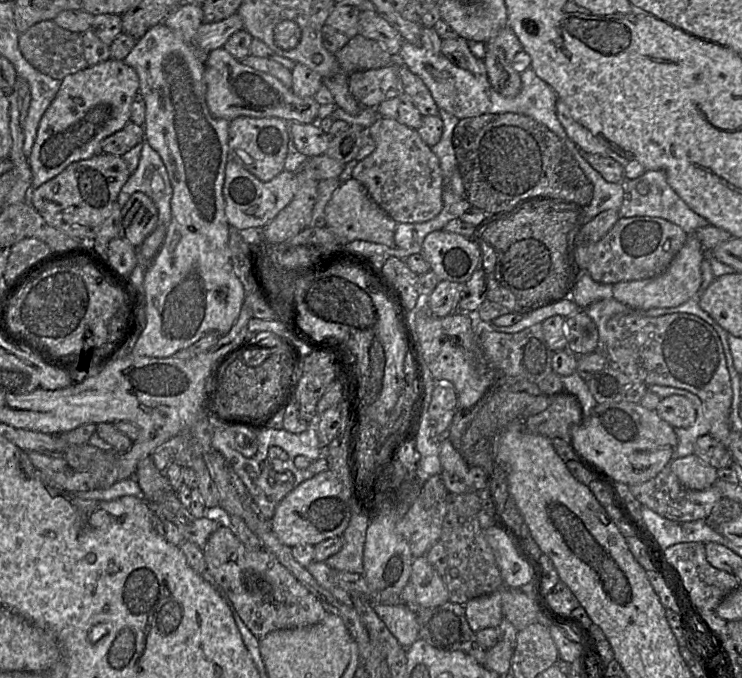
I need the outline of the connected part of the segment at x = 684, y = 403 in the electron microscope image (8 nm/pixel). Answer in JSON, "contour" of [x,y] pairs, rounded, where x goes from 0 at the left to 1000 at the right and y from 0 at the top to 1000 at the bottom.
{"contour":[[[904,583],[891,588],[883,606],[907,631],[930,630],[939,612],[933,593],[918,583]]]}

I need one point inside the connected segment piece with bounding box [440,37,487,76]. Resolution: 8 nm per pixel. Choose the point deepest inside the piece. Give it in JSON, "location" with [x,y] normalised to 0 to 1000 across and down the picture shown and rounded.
{"location":[615,74]}

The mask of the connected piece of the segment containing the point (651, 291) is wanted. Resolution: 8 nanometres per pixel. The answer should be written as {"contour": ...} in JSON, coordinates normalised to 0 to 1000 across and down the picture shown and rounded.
{"contour":[[[929,347],[920,364],[910,376],[900,395],[887,407],[865,413],[826,419],[826,440],[854,457],[907,454],[931,441],[946,419],[945,389],[950,369],[937,347]]]}

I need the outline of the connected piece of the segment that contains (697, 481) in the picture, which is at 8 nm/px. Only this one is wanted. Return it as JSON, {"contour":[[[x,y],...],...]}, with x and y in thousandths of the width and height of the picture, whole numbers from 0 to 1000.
{"contour":[[[937,670],[906,678],[902,684],[915,711],[931,723],[949,723],[968,708],[966,692],[946,680]]]}

